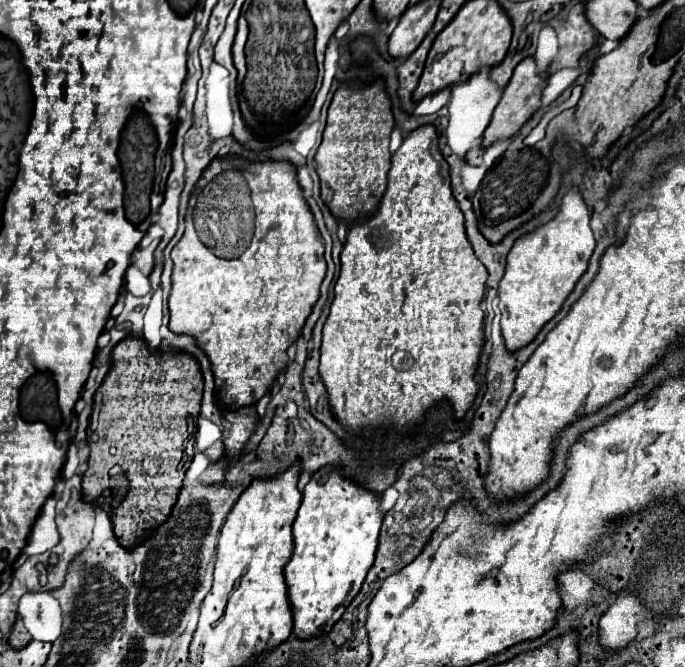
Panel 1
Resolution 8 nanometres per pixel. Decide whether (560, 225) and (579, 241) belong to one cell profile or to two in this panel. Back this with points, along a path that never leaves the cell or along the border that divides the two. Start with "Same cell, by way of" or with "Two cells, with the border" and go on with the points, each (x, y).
Same cell, by way of (569, 236)

